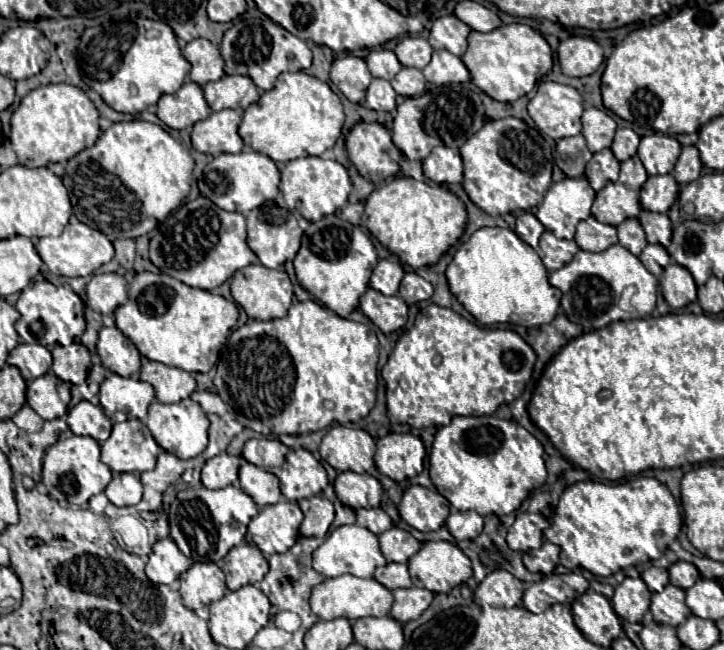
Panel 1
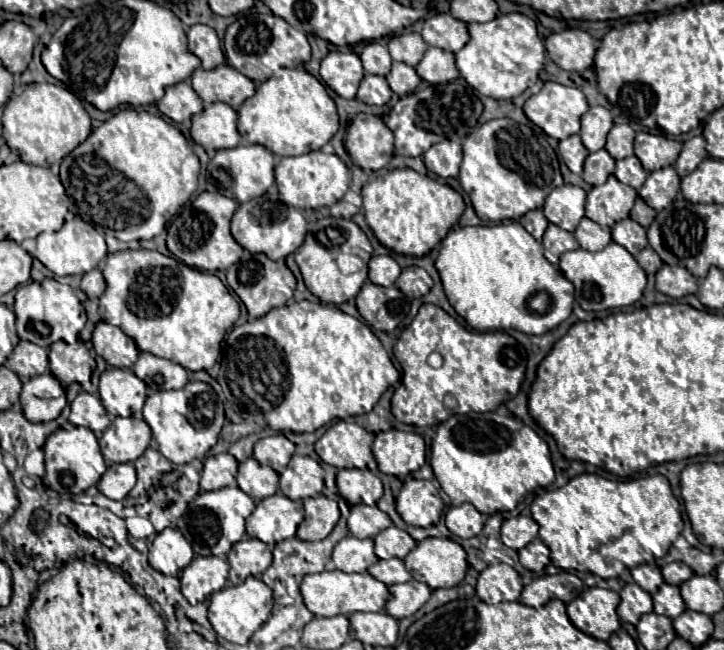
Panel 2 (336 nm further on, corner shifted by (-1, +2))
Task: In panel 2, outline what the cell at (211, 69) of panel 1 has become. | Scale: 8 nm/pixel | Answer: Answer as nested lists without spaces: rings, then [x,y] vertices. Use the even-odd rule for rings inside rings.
[[[194,24],[188,30],[188,50],[196,54],[202,62],[204,70],[212,70],[220,64],[224,64],[224,52],[220,38],[210,26],[204,24]]]

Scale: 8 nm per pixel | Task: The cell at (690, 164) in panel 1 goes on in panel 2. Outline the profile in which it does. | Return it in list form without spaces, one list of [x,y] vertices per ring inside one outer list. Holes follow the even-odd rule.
[[[696,136],[696,138],[690,138],[688,142],[684,142],[684,148],[674,164],[674,170],[678,172],[680,178],[684,178],[686,174],[694,172],[696,166],[706,158],[706,140],[702,136]]]

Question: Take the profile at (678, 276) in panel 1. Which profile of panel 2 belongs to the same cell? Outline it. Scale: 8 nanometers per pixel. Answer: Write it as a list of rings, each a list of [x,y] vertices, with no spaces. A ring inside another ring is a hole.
[[[664,264],[656,272],[656,290],[670,298],[684,298],[696,294],[697,289],[696,278],[684,266]]]

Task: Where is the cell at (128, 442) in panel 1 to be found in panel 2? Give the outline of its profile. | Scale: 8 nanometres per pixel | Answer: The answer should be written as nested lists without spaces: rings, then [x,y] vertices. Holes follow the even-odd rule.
[[[114,418],[104,436],[100,450],[110,462],[134,462],[150,446],[152,430],[142,418]]]

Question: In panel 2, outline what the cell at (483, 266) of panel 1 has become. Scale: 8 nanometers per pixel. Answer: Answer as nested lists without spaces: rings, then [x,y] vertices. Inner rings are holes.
[[[520,222],[450,230],[442,240],[436,270],[448,302],[478,332],[520,330],[526,334],[544,334],[572,312],[572,282],[544,258],[544,246]]]

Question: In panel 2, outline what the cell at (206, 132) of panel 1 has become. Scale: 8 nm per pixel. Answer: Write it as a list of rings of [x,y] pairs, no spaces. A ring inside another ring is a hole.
[[[214,102],[202,114],[192,118],[192,140],[204,150],[236,148],[240,134],[236,130],[236,110],[224,102]]]

